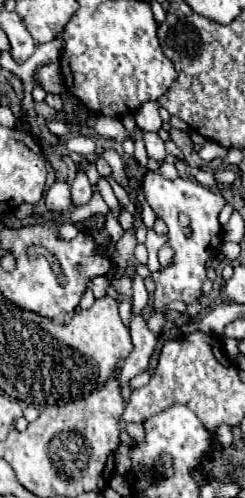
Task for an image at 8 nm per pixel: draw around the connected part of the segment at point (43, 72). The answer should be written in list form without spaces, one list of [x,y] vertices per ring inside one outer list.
[[[49,62],[49,64],[41,66],[41,68],[35,72],[35,80],[37,80],[37,84],[39,84],[45,92],[49,92],[49,94],[59,94],[59,96],[63,96],[63,94],[67,92],[57,62]]]

